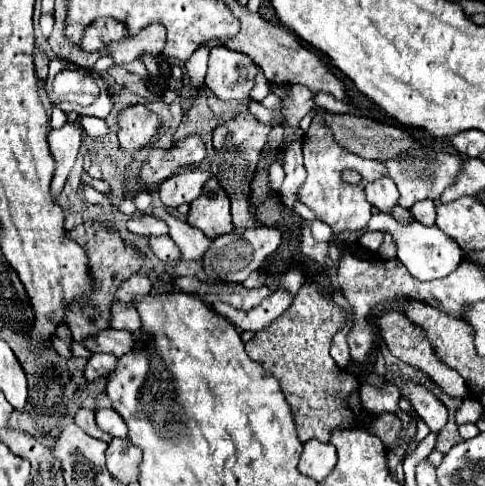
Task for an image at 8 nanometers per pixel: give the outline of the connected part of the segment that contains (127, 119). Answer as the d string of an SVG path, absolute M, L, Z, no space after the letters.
M138 104L138 106L126 108L120 114L120 130L118 130L118 140L122 150L142 148L156 134L158 124L160 124L160 118L152 114L146 106Z

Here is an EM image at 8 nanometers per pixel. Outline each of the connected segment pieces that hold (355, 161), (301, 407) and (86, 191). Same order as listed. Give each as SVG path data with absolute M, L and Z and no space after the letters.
M320 114L312 120L312 126L310 130L306 132L304 136L304 166L306 166L306 182L300 186L298 190L298 196L300 196L300 202L306 204L318 220L326 222L334 232L360 232L360 230L366 230L366 224L372 216L372 204L366 200L364 196L364 190L362 190L362 184L346 184L342 180L342 172L346 168L350 170L356 170L364 182L370 182L374 178L382 178L386 176L386 168L382 166L382 162L378 160L366 160L366 158L360 158L356 154L352 154L350 150L344 150L340 148L330 130L326 130L326 126L322 124L322 118Z
M304 284L292 306L246 344L246 354L264 368L264 374L274 376L280 382L292 410L300 442L308 442L312 438L328 442L334 430L364 426L364 430L370 430L370 434L382 440L384 448L392 448L402 436L400 418L392 412L384 412L380 416L366 412L358 394L360 382L354 374L338 370L328 352L332 336L344 322L346 312L342 308L332 300L326 300L318 292L316 284Z
M82 184L82 196L84 196L84 202L88 202L88 204L102 204L104 200L112 198L110 194L102 194L102 192L94 190L90 184Z

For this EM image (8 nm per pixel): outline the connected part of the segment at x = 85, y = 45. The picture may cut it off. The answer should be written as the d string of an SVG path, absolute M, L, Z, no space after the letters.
M100 18L96 20L90 30L82 38L82 50L86 52L98 52L108 44L120 42L126 36L126 28L122 22L114 18Z

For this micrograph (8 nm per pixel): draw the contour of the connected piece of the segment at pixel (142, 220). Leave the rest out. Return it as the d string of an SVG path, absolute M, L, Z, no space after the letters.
M132 214L126 228L138 236L160 236L160 234L168 234L168 226L166 222L150 216L150 214Z

